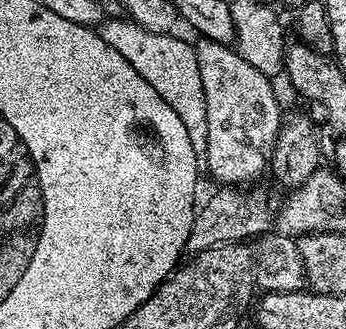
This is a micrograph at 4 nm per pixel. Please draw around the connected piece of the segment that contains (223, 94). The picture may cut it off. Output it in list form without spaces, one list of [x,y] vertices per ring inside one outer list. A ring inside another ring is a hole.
[[[198,39],[195,47],[197,50],[197,61],[199,62],[199,78],[203,82],[203,98],[207,98],[207,146],[203,153],[203,164],[209,167],[209,172],[218,181],[221,186],[249,186],[252,180],[257,180],[261,176],[261,171],[266,171],[267,165],[270,163],[273,155],[273,147],[277,141],[277,135],[281,129],[283,119],[283,111],[281,112],[281,104],[277,101],[277,92],[273,89],[274,81],[270,77],[259,74],[259,70],[255,70],[255,66],[251,66],[251,62],[247,62],[247,58],[243,58],[237,53],[236,47],[229,44],[220,44],[214,40]]]

